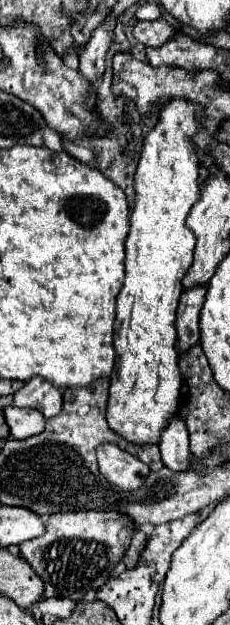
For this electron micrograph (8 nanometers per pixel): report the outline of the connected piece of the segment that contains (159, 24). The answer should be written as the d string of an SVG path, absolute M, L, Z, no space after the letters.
M157 18L153 22L137 22L133 28L133 36L137 42L141 42L143 46L161 46L163 42L167 42L169 38L173 38L173 28L171 24L167 24L165 18Z

